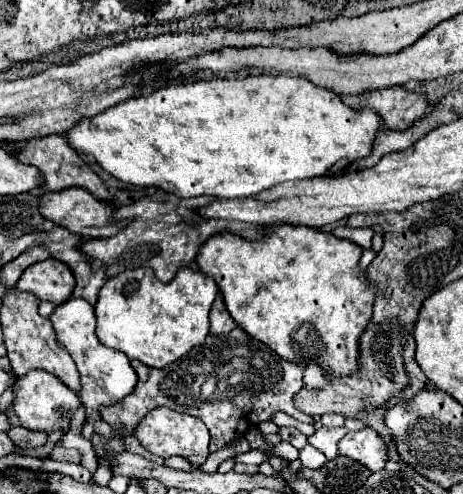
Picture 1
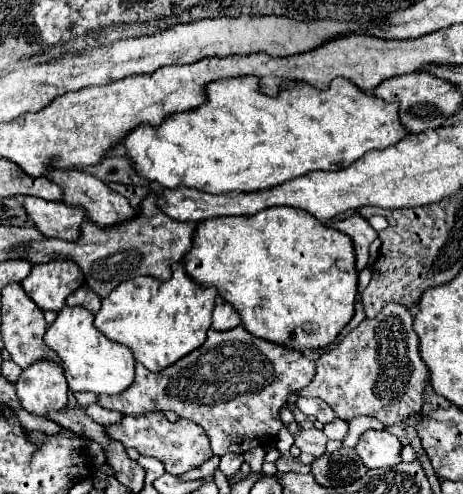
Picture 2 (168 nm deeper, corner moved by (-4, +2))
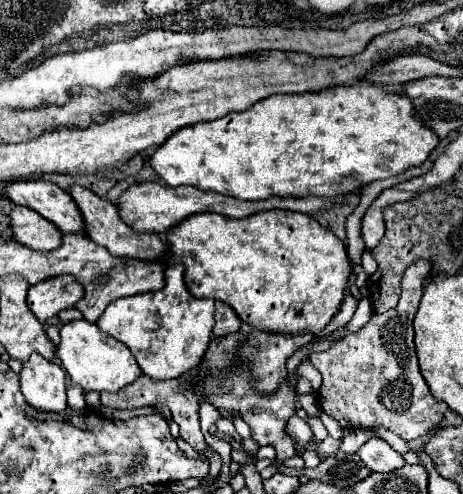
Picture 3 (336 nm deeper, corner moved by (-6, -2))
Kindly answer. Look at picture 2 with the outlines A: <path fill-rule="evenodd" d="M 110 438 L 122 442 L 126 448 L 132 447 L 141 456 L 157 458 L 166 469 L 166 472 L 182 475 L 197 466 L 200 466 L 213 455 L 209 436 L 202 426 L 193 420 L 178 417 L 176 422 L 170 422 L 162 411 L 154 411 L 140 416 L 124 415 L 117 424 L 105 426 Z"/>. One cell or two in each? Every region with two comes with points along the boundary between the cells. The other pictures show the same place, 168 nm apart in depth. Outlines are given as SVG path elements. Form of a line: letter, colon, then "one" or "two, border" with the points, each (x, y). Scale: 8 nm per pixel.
A: one

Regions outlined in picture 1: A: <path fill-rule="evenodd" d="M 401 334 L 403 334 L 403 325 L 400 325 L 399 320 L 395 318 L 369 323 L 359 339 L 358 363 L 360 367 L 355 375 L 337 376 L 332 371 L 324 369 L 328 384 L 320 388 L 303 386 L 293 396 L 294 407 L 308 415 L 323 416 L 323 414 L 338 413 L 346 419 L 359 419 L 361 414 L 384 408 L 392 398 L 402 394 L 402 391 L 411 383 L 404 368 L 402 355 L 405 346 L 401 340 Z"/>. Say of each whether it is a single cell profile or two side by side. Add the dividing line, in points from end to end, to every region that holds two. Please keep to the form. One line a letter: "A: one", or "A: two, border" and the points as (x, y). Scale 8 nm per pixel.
A: one

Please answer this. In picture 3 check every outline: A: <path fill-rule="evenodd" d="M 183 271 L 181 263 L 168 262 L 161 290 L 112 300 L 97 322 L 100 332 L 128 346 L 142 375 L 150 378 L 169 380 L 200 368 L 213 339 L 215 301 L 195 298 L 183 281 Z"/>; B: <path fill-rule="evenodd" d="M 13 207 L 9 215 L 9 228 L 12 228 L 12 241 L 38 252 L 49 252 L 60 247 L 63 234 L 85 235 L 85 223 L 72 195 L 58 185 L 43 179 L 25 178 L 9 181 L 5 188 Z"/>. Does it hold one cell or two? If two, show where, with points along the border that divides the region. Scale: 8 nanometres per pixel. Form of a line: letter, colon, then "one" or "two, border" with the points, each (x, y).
A: one
B: two, border (13, 205), (26, 205), (47, 219), (62, 234)

